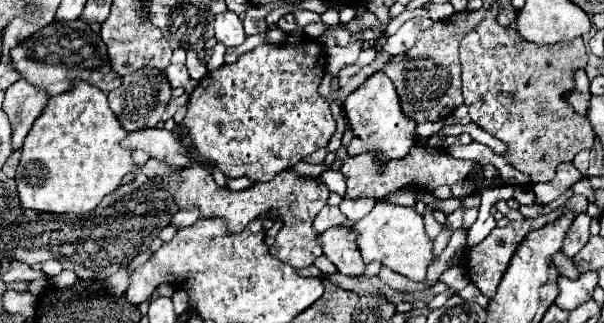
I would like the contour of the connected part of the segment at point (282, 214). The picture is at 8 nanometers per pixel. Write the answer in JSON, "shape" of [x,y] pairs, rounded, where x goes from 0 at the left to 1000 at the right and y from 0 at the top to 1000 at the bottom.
{"shape":[[[325,508],[315,520],[298,526],[298,588],[295,588],[295,632],[298,644],[308,638],[328,638],[334,656],[334,675],[374,675],[377,712],[381,718],[401,718],[401,706],[434,669],[434,663],[450,663],[457,681],[467,687],[464,718],[457,724],[457,746],[447,765],[447,783],[480,817],[483,830],[507,830],[517,824],[526,793],[533,793],[533,762],[526,755],[526,724],[517,706],[517,687],[523,663],[536,644],[543,619],[543,582],[540,570],[526,563],[523,551],[497,545],[487,526],[464,533],[450,563],[424,563],[407,588],[384,594],[377,582],[368,582],[358,570],[351,526],[338,508]]]}

